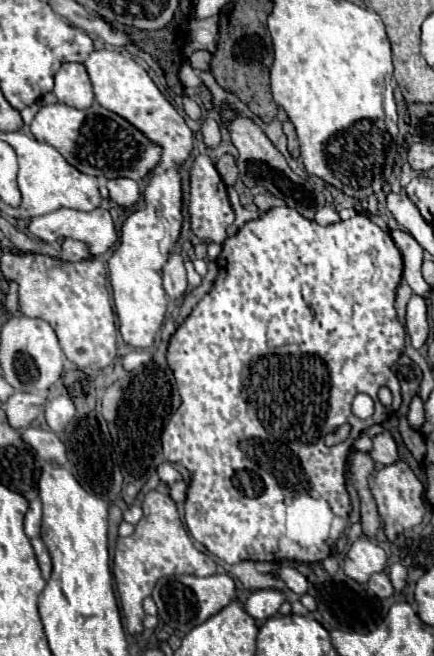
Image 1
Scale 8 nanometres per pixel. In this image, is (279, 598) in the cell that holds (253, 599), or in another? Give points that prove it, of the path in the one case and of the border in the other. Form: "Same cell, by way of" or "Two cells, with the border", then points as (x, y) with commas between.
Same cell, by way of (266, 595)

